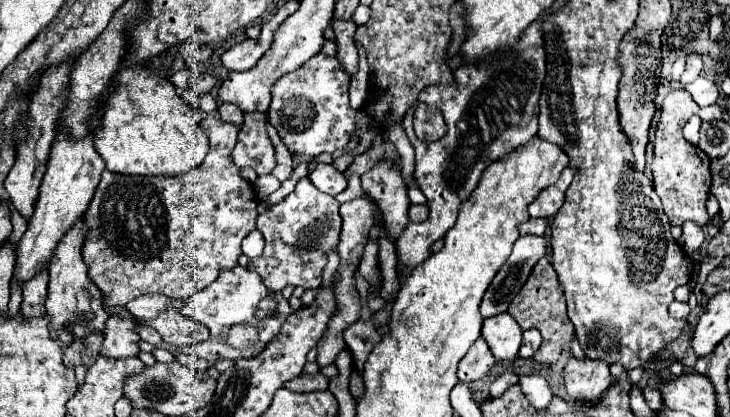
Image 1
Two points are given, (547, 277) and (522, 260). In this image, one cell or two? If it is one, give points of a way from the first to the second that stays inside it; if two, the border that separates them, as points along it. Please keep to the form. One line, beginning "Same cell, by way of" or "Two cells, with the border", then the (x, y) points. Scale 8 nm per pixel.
Two cells, with the border (507, 311), (511, 300), (521, 291), (537, 262), (545, 257)

